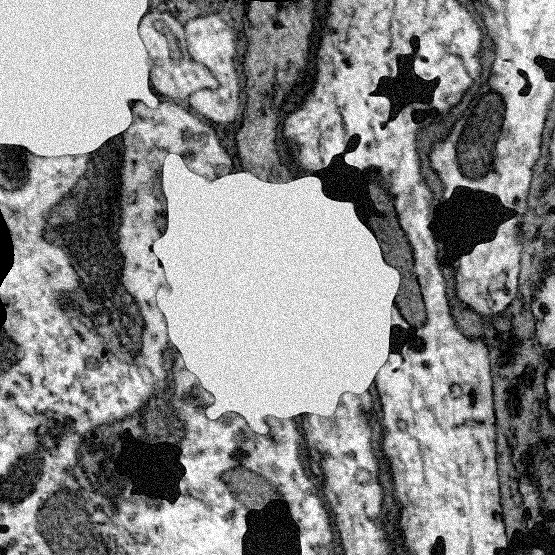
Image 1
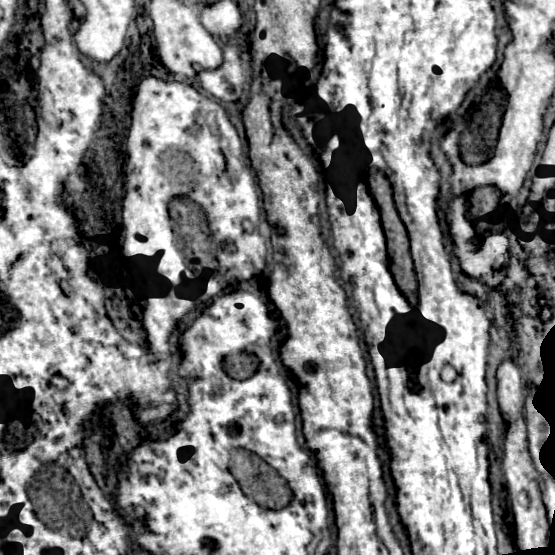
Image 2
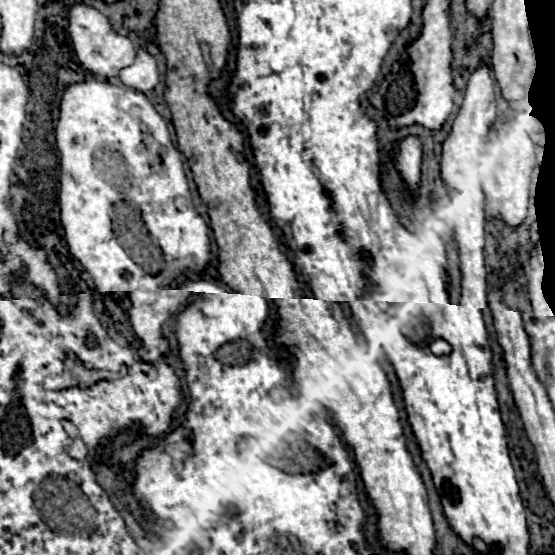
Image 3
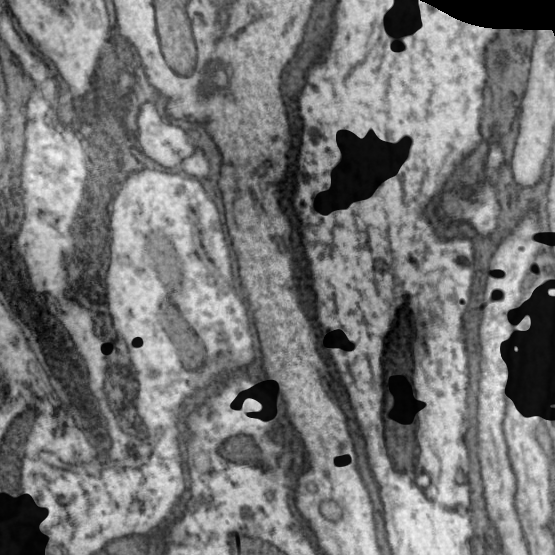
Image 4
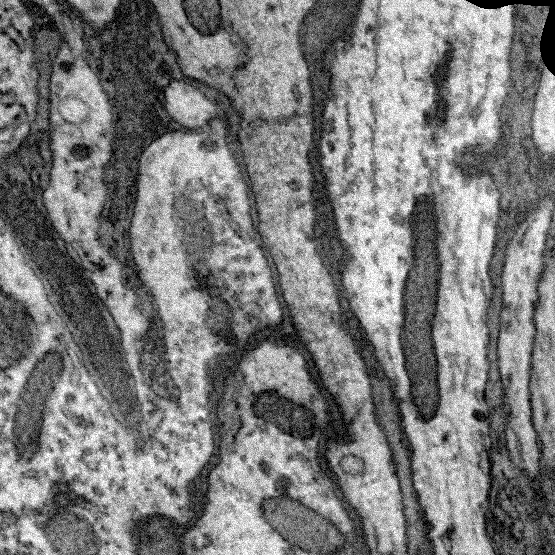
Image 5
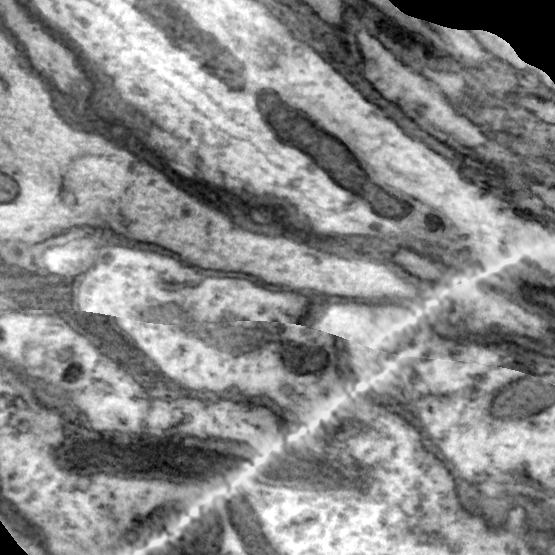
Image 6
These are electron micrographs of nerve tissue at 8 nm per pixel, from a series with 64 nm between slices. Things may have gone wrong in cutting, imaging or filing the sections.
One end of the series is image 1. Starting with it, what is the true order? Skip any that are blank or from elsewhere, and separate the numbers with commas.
1, 2, 3, 4, 5, 6

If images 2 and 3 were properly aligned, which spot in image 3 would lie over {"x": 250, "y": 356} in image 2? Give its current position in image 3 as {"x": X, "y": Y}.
{"x": 234, "y": 337}

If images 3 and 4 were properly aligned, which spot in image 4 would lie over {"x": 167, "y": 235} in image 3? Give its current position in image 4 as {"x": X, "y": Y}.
{"x": 207, "y": 322}

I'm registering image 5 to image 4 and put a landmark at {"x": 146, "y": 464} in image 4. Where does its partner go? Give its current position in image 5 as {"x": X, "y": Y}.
{"x": 168, "y": 417}

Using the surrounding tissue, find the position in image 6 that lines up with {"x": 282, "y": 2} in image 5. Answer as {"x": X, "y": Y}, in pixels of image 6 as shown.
{"x": 31, "y": 117}

